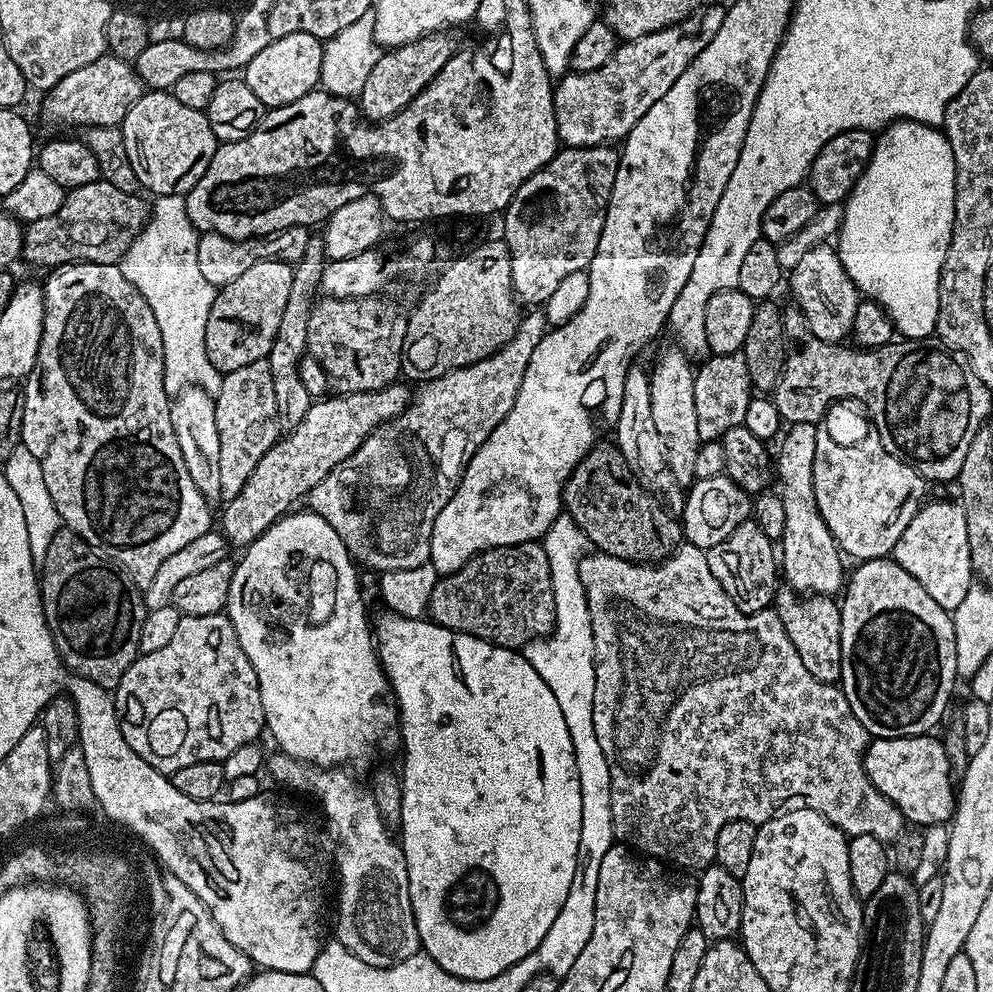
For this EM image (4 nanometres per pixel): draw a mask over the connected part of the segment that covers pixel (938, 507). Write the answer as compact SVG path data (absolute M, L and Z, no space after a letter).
M944 500L937 504L925 503L914 514L910 526L902 530L902 538L898 538L890 556L898 566L902 566L902 570L906 570L906 574L914 574L914 578L922 582L926 594L930 594L938 606L954 610L972 589L974 575L966 534L966 514L959 503L947 504Z

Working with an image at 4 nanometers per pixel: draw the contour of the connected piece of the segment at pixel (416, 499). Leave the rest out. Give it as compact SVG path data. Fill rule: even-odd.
M532 310L529 312L532 313L529 316L527 313L521 319L520 329L514 334L514 338L510 338L510 342L506 346L502 346L500 352L495 352L494 355L482 362L474 362L470 366L459 368L445 376L439 376L437 380L421 383L419 385L420 393L417 396L415 393L411 397L408 409L402 415L394 418L389 424L383 424L380 428L375 428L362 442L362 446L358 446L358 450L354 450L354 454L350 454L350 458L346 458L341 464L334 466L334 470L330 470L330 474L326 474L326 478L322 478L322 482L318 482L318 486L314 486L314 490L308 492L306 497L307 507L316 512L326 522L330 522L330 526L334 526L338 538L342 538L342 542L348 548L349 553L361 565L364 563L368 568L377 568L376 572L381 574L386 571L408 571L411 568L429 563L430 538L434 530L434 522L438 518L438 514L442 514L442 506L446 506L446 502L450 502L454 490L458 490L460 479L470 462L470 458L474 458L474 454L482 446L482 442L486 442L486 438L490 438L494 426L498 426L498 422L502 422L506 418L506 414L510 414L510 406L514 406L514 398L518 398L518 386L522 386L522 374L526 374L526 366L530 366L530 354L534 354L538 342L542 342L544 337L546 321L543 311Z

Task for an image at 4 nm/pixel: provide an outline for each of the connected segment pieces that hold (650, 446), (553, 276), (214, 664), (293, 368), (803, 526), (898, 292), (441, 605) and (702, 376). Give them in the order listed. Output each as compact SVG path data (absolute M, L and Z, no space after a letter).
M638 364L629 368L622 390L622 407L619 410L618 422L612 431L613 437L616 436L614 444L622 454L623 460L630 466L631 472L643 483L662 486L666 491L665 496L662 496L665 508L673 515L678 516L683 513L686 494L683 485L673 481L672 473L668 471L664 440L658 434L654 423L654 414L651 413L650 380L649 373L645 369L643 371Z
M596 144L592 148L561 147L556 157L542 170L538 170L514 194L502 213L504 233L502 239L510 252L510 278L512 291L521 305L543 306L558 287L558 282L569 274L583 272L598 250L602 238L602 226L606 222L608 203L614 190L614 178L618 174L620 152L608 144Z
M224 612L181 616L178 630L167 646L146 652L122 674L122 682L114 689L116 711L120 714L120 729L125 742L150 766L158 771L171 774L190 766L193 762L224 761L238 746L255 744L265 731L262 698L258 686L258 674L238 642L238 634Z
M311 235L307 240L304 255L293 267L290 302L286 302L286 311L282 313L282 322L274 338L274 346L270 346L266 357L270 366L270 375L274 377L274 402L278 405L276 417L281 429L284 430L298 426L298 422L306 418L306 410L310 410L314 402L310 390L306 390L306 385L302 382L299 366L300 360L308 351L308 323L312 317L312 305L318 299L318 289L326 261L323 237Z
M810 422L788 424L779 441L780 453L774 456L774 476L778 484L780 480L778 495L786 510L786 530L778 542L778 560L782 565L783 583L793 592L832 598L845 587L846 571L840 546L826 526L814 498L814 449L818 446L816 430L817 425Z
M894 120L875 137L872 145L872 157L852 187L847 200L843 201L844 216L840 220L840 231L834 240L837 255L848 277L854 282L856 291L861 297L870 299L875 304L881 304L892 319L893 329L905 340L927 341L936 331L938 322L938 298L940 297L940 275L946 258L946 250L950 246L952 227L954 226L954 202L956 201L956 163L947 136L939 127L931 124L919 124L913 120Z
M531 540L514 546L498 546L471 556L458 571L437 579L426 612L433 624L441 624L443 628L455 632L465 632L503 648L520 650L530 641L547 636L556 626L556 615L550 562L543 543Z
M740 352L721 356L709 355L704 362L701 368L699 365L695 369L694 378L694 410L698 414L698 434L701 441L720 440L726 430L743 425L746 406L754 398L754 389Z

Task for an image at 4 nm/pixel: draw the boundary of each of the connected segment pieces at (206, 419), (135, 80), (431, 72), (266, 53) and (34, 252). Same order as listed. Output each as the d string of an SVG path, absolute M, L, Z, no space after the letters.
M184 388L175 393L171 401L170 422L174 426L174 438L178 438L178 447L182 449L182 459L186 462L186 470L190 470L190 478L209 502L221 499L218 467L218 422L216 421L216 401L213 393L204 388Z
M109 54L99 56L90 66L66 74L62 82L43 93L38 115L48 124L80 124L79 126L110 126L123 124L130 106L138 102L146 89L131 63Z
M445 31L430 32L398 48L387 49L370 70L358 97L358 107L369 123L380 123L396 116L428 85L454 56L458 44Z
M295 32L286 34L286 38L278 38L278 42L270 42L266 50L258 50L258 54L247 57L248 64L242 72L242 78L254 94L258 94L265 109L286 106L290 102L298 102L307 92L313 91L320 83L322 70L323 43L314 34Z
M99 179L86 186L71 189L65 195L62 206L50 218L38 218L31 221L24 230L23 259L32 264L45 264L45 269L57 268L59 264L119 264L126 250L134 242L144 225L150 219L150 208L144 205L143 195L126 190L118 190L118 186L110 186L110 182Z

